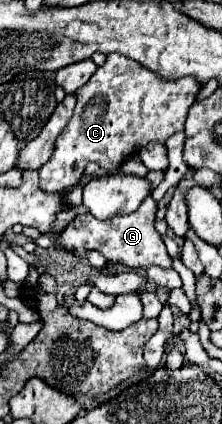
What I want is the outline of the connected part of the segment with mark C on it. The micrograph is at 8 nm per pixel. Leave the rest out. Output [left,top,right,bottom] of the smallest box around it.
[39,54,201,192]

